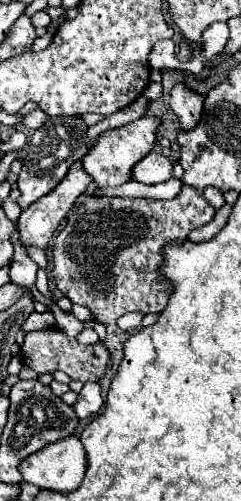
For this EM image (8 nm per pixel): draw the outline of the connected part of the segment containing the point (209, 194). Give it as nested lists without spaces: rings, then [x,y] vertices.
[[[207,187],[207,189],[203,191],[203,197],[211,203],[211,207],[213,207],[215,211],[219,211],[219,209],[225,205],[223,193],[221,193],[221,191],[217,191],[217,189],[213,189],[213,187]]]

